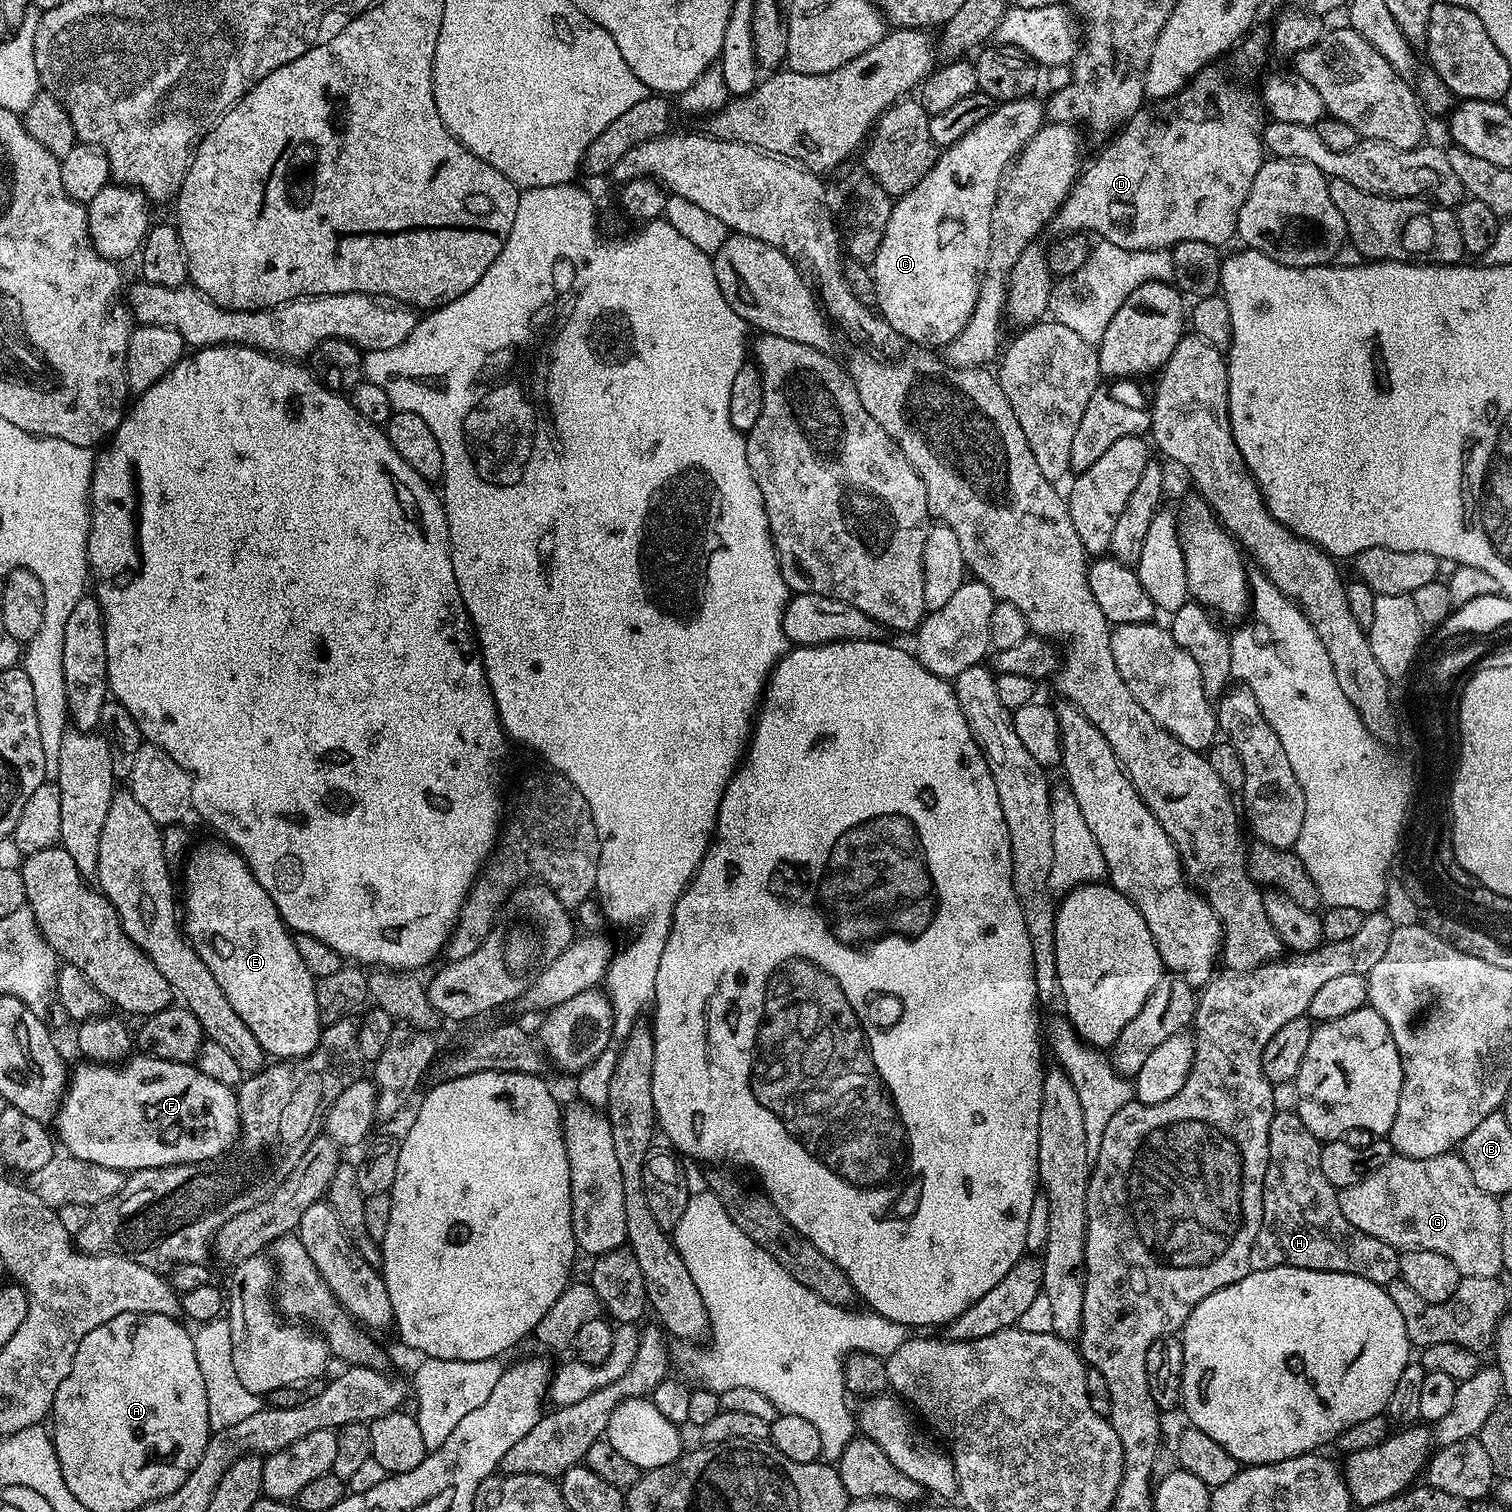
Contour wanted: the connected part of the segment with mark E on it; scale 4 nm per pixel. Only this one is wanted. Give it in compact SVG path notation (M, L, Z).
M224 842L216 843L220 844L200 844L187 853L184 892L182 888L182 931L198 958L210 966L210 974L214 974L218 986L222 986L222 994L226 994L230 1006L234 1006L234 1014L250 1026L250 1034L258 1038L269 1057L283 1062L309 1056L318 1046L322 1031L316 1001L317 977L306 970L293 933L278 914L278 906L274 906L270 894L266 894L258 878L254 878L248 863L235 848Z

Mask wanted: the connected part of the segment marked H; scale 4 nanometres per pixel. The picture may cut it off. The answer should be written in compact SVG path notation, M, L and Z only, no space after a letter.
M1296 1111L1274 1114L1270 1122L1262 1226L1250 1250L1250 1269L1257 1272L1290 1266L1345 1272L1387 1286L1400 1275L1401 1253L1346 1222L1338 1189L1326 1182L1326 1174L1322 1174L1321 1147L1321 1141L1306 1130L1306 1122Z

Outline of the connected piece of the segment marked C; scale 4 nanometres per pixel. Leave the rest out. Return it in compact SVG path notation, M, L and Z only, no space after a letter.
M1024 96L1020 100L1006 100L997 103L993 107L992 113L986 118L982 118L982 122L978 122L978 126L974 126L974 130L970 130L965 136L958 138L958 142L954 142L937 155L934 166L925 174L922 182L918 182L918 186L911 188L908 193L899 197L893 203L890 222L886 222L886 230L882 234L882 242L878 246L875 256L870 261L870 271L874 278L874 290L876 291L875 307L880 315L884 317L885 322L905 341L913 340L916 343L913 345L916 346L936 346L932 344L947 346L966 326L966 322L976 305L978 290L980 289L980 278L984 274L986 258L990 254L990 222L994 214L996 199L1000 193L1000 186L1012 161L1020 155L1020 152L1026 146L1026 142L1030 142L1030 138L1034 138L1034 134L1044 123L1046 123L1045 105L1041 101L1039 104L1036 98L1032 96Z

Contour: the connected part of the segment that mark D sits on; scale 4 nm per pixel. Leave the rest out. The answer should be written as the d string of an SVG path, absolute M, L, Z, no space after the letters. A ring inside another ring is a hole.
M1205 70L1185 86L1180 92L1168 96L1163 102L1152 102L1139 108L1136 113L1111 137L1108 148L1104 148L1096 156L1092 165L1085 167L1076 177L1076 183L1068 191L1068 197L1062 202L1054 217L1055 227L1064 229L1068 234L1093 234L1106 242L1114 242L1114 246L1122 246L1122 250L1168 250L1173 245L1193 239L1217 246L1224 246L1228 239L1236 236L1238 214L1242 210L1242 202L1246 202L1246 194L1250 194L1250 186L1258 170L1266 159L1266 149L1261 136L1262 104L1252 92L1239 92L1231 88L1220 76L1215 76L1212 70Z

